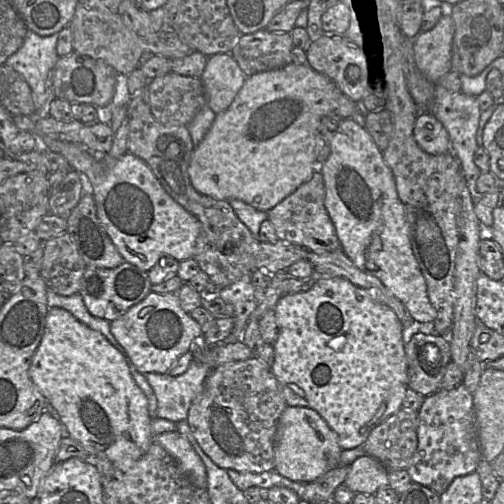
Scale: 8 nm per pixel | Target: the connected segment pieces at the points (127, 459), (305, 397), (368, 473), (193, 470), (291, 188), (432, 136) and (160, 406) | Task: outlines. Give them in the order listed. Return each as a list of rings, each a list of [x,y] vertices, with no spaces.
[[[57,307],[48,308],[45,318],[44,333],[32,357],[29,367],[29,377],[47,402],[57,411],[59,421],[66,428],[68,437],[81,444],[91,457],[105,457],[112,463],[115,469],[127,471],[137,459],[147,452],[149,446],[154,441],[154,436],[151,431],[151,417],[148,414],[147,398],[133,379],[123,355],[112,346],[102,333],[89,328],[67,310]]]
[[[316,277],[315,284],[308,291],[284,294],[277,302],[274,312],[279,334],[273,344],[275,360],[272,365],[272,372],[281,386],[287,405],[305,406],[317,411],[338,435],[338,442],[342,450],[363,446],[374,428],[402,408],[402,402],[409,387],[404,328],[395,312],[374,299],[365,289],[357,287],[349,280],[341,277]]]
[[[370,455],[357,458],[349,467],[343,484],[355,493],[375,494],[379,489],[389,486],[390,470]]]
[[[178,431],[164,432],[156,437],[156,443],[176,459],[195,486],[207,489],[206,467],[184,435]]]
[[[291,62],[283,67],[255,73],[247,77],[232,104],[226,110],[217,114],[204,139],[199,143],[199,145],[194,147],[188,167],[188,173],[192,186],[202,195],[209,196],[217,200],[241,200],[260,211],[269,212],[283,199],[293,193],[299,186],[308,182],[312,178],[315,170],[319,168],[318,156],[321,151],[319,125],[324,116],[336,111],[338,100],[342,94],[343,93],[332,80],[324,74],[315,71],[308,64],[297,64]]]
[[[421,111],[415,120],[413,136],[420,148],[431,155],[450,151],[450,138],[443,124],[430,112]]]
[[[192,361],[188,369],[179,376],[148,373],[145,378],[157,399],[156,417],[172,422],[188,418],[189,409],[203,390],[211,369],[201,363]]]

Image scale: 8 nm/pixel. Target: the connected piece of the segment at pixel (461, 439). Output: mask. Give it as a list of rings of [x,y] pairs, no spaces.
[[[463,383],[451,390],[438,390],[426,396],[418,412],[418,418],[418,447],[407,470],[413,482],[424,485],[441,495],[456,477],[476,471],[479,462],[483,459],[477,437],[473,394]]]

